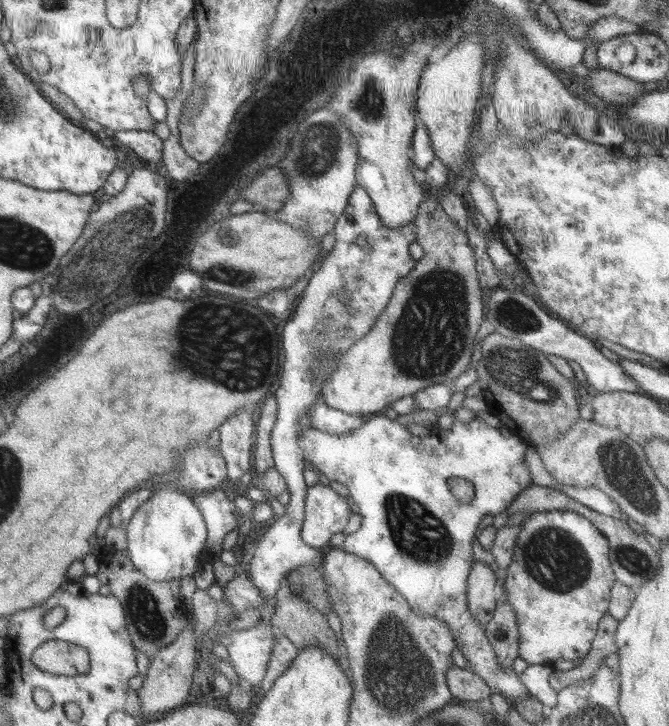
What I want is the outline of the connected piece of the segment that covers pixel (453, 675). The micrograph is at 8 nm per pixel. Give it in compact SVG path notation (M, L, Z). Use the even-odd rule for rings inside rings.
M451 666L445 672L445 680L449 686L449 692L453 694L453 698L459 700L471 700L471 702L479 702L491 696L491 688L473 672Z

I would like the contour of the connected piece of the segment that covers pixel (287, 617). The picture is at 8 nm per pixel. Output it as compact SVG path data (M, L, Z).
M281 592L273 598L271 602L273 614L269 618L271 628L277 628L277 632L281 632L281 636L285 636L295 648L299 648L299 652L307 646L319 646L333 662L337 662L339 658L339 650L337 650L337 638L333 634L333 630L327 624L327 618L321 616L319 612L315 612L307 602L299 600L297 594L289 594L289 592Z

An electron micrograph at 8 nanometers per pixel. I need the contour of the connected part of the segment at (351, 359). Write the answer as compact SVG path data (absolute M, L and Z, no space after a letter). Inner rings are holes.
M427 198L419 204L419 210L417 210L417 216L413 220L415 224L415 234L417 234L417 240L413 244L419 244L421 250L423 250L423 258L421 260L413 260L415 268L399 280L399 284L395 284L395 290L389 298L389 304L385 306L385 310L375 318L375 324L373 328L369 330L367 336L363 336L361 340L357 340L339 360L337 360L337 368L331 372L331 376L325 380L323 388L321 388L321 402L331 408L331 410L341 410L345 414L351 414L351 416L361 416L361 418L369 418L369 416L377 416L383 412L383 408L391 406L391 402L399 400L399 398L405 398L405 396L413 396L415 392L423 390L423 388L429 388L433 384L443 384L443 382L453 382L469 364L471 364L471 352L473 352L473 346L475 346L475 334L479 332L481 328L481 322L485 320L485 306L483 306L483 300L481 300L481 288L479 288L479 280L477 280L477 272L475 272L475 254L473 250L469 248L469 242L467 242L467 234L447 216L447 212L443 210L443 206L439 202L435 202L433 198Z

